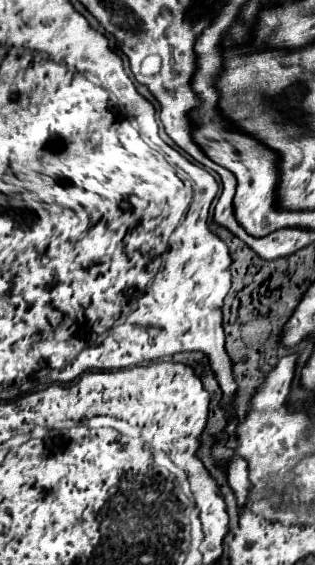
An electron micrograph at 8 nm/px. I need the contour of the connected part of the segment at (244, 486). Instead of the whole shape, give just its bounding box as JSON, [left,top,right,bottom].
[228,455,252,507]

